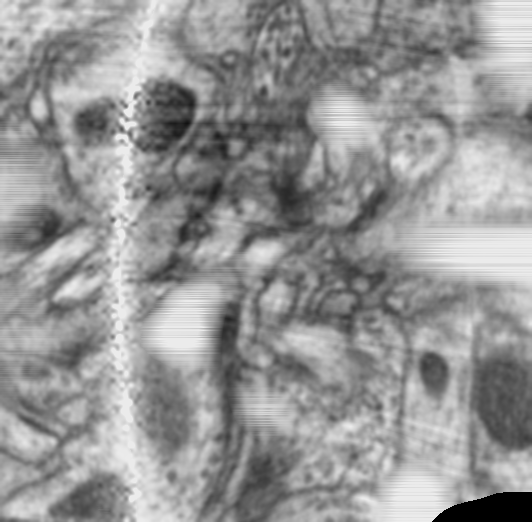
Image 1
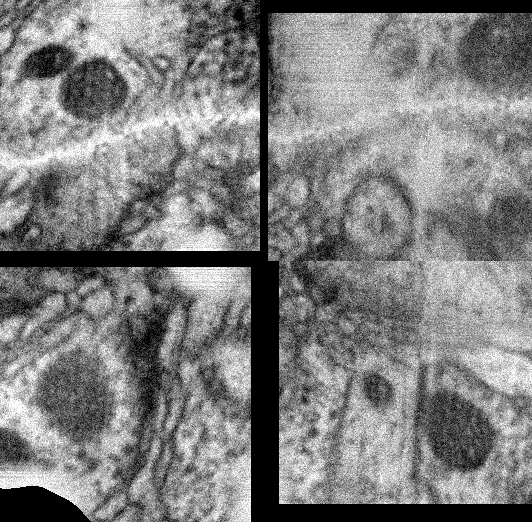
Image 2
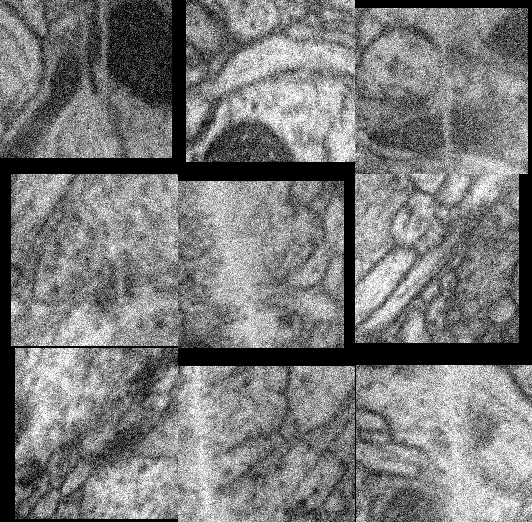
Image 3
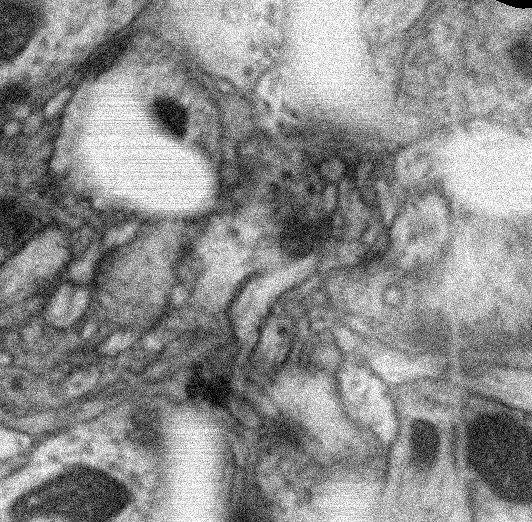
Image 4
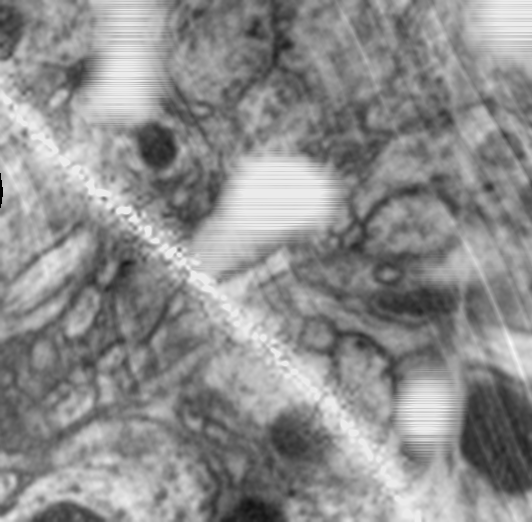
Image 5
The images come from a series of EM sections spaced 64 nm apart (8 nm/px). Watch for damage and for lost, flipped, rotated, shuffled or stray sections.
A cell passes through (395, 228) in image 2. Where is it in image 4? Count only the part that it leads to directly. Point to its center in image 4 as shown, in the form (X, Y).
(423, 226)

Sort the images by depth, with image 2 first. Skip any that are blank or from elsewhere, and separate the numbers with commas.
2, 1, 4, 5, 3

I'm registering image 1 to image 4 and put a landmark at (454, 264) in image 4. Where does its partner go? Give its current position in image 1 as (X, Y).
(461, 166)

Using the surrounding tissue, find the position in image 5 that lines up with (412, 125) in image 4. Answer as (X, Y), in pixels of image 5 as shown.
(406, 111)

